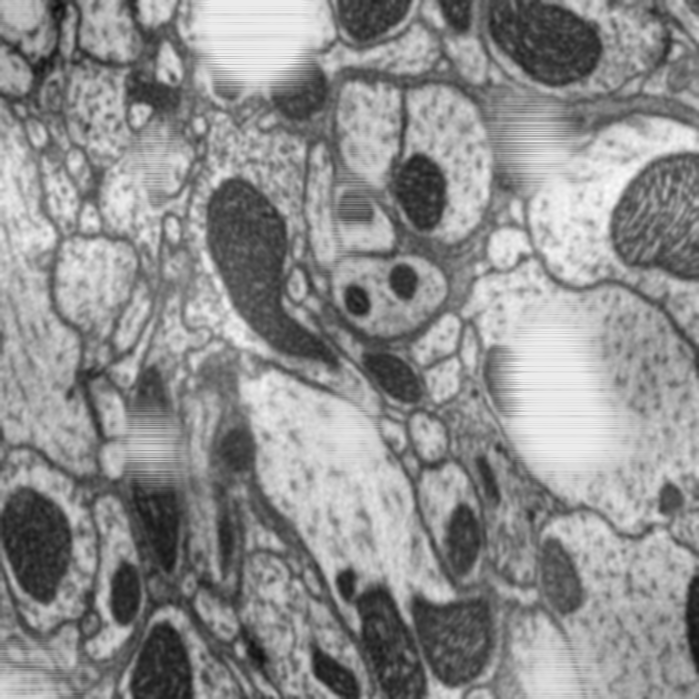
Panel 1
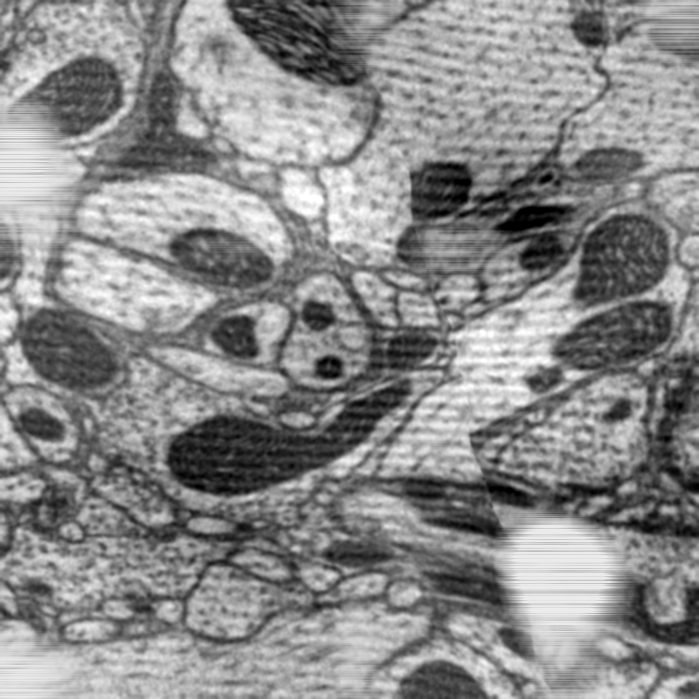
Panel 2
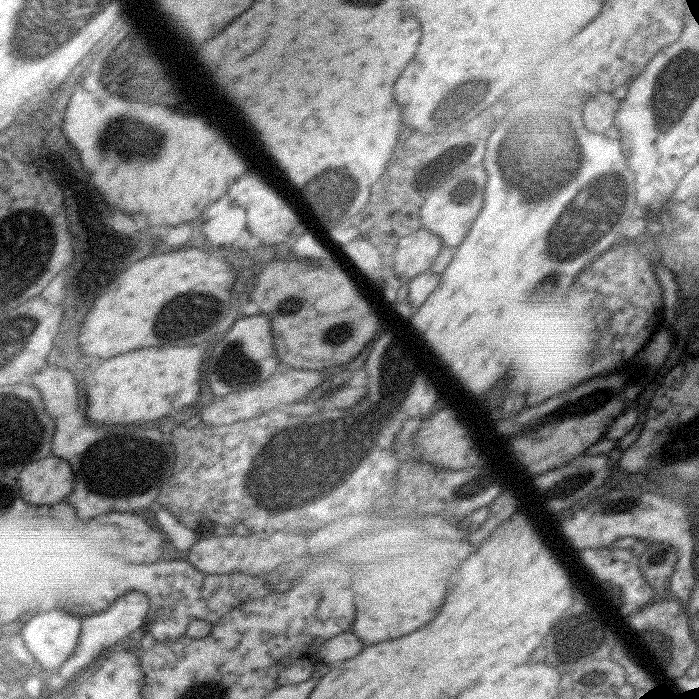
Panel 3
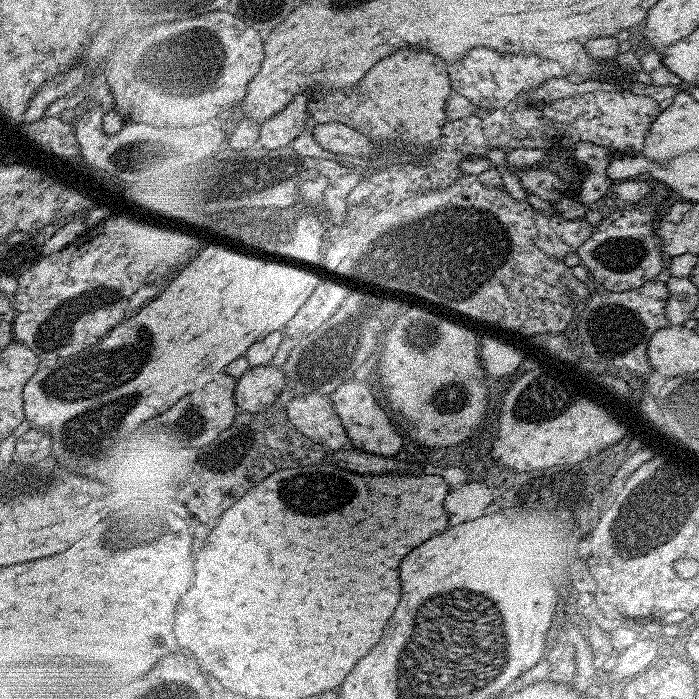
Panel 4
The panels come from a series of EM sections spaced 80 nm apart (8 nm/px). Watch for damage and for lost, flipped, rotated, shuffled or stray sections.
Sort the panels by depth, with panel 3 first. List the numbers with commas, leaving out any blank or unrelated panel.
3, 2, 1, 4

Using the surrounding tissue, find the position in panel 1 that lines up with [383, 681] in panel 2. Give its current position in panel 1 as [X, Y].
[24, 469]

